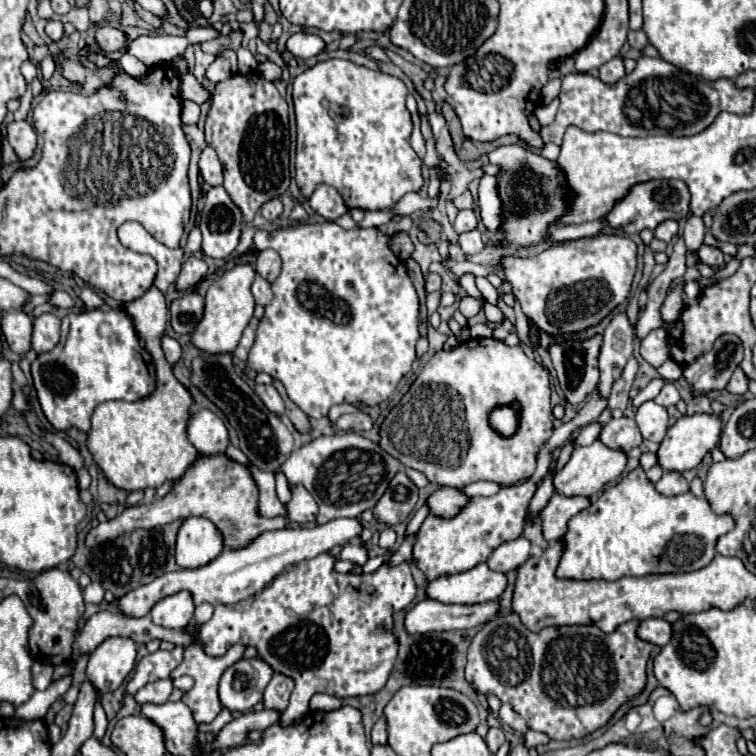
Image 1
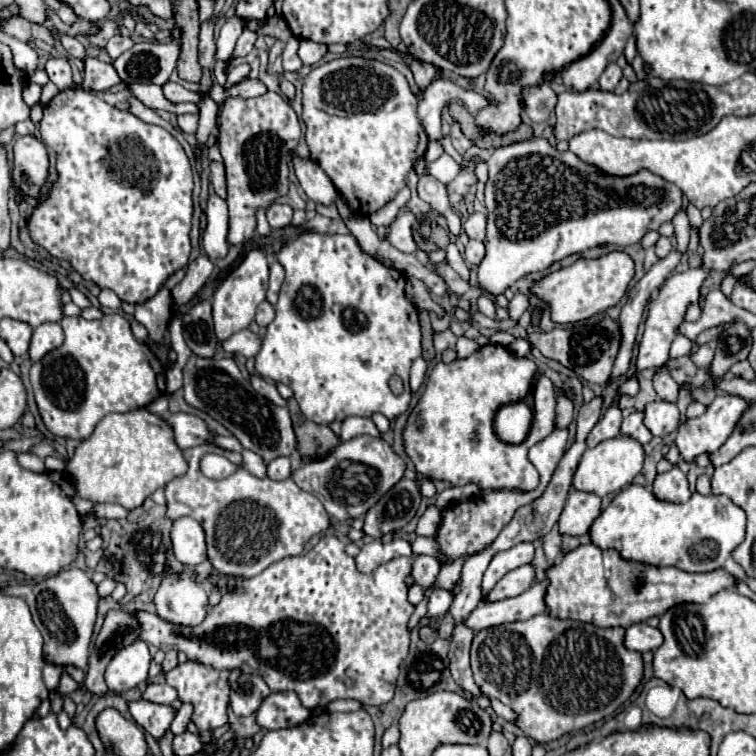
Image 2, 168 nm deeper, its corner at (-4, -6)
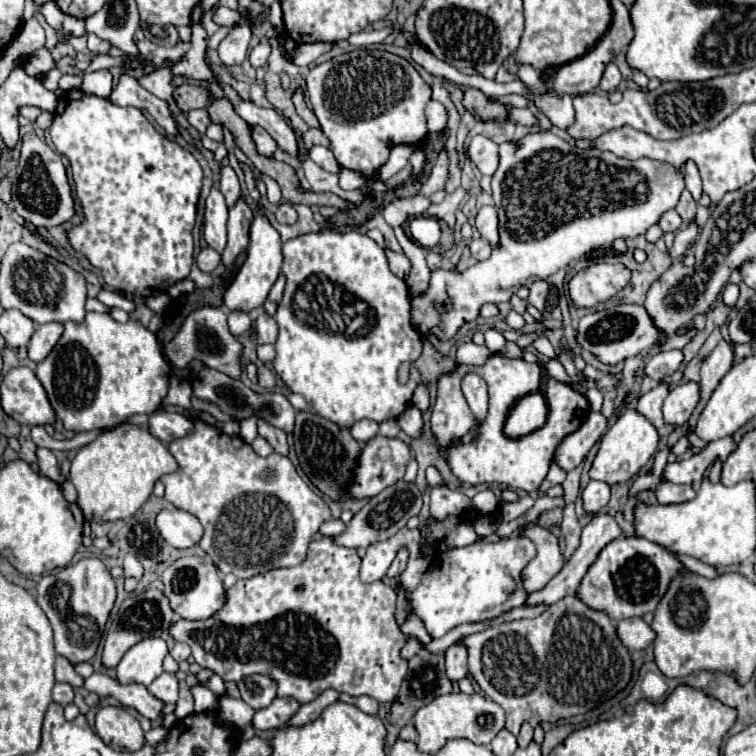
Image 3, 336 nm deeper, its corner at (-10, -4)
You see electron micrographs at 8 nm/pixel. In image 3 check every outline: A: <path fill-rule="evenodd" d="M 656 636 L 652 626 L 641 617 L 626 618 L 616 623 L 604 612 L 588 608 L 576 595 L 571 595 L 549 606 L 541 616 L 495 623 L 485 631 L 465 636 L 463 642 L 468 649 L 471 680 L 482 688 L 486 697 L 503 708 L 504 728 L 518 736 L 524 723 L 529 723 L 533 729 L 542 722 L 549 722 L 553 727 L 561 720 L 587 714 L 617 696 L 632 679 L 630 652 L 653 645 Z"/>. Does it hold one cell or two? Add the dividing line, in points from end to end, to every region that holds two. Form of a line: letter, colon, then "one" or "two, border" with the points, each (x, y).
A: two, border (616, 623), (615, 627), (618, 638), (630, 651)

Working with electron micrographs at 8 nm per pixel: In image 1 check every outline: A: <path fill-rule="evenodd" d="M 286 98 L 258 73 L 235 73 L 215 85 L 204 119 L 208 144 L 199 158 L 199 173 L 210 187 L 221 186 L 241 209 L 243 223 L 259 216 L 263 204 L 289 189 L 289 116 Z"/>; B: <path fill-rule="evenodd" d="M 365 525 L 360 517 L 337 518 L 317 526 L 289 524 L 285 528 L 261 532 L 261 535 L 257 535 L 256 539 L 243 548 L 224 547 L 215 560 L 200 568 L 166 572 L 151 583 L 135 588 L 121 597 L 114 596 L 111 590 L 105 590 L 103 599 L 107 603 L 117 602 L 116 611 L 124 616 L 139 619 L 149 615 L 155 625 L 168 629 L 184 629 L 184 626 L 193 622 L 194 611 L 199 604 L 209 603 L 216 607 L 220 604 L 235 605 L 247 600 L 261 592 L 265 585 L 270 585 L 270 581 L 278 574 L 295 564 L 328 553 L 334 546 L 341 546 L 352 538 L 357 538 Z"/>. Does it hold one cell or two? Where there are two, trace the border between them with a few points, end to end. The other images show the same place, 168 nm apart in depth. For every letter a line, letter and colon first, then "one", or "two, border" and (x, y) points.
A: two, border (208, 144), (217, 154), (222, 166), (223, 184)
B: two, border (195, 607), (190, 595), (185, 590), (181, 590), (160, 599), (149, 610), (148, 614)

